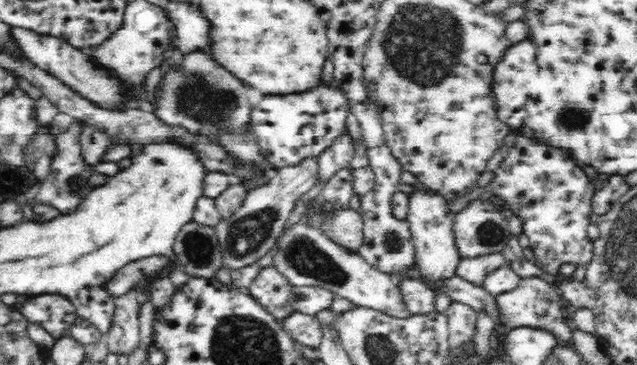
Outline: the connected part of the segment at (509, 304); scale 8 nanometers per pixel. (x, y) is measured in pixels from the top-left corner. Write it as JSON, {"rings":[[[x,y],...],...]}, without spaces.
{"rings":[[[546,276],[522,278],[520,285],[512,289],[512,291],[505,291],[493,296],[493,305],[495,305],[495,311],[497,311],[495,318],[500,327],[509,330],[518,329],[518,327],[546,328],[554,332],[561,344],[572,347],[572,326],[564,317],[564,311],[562,311],[564,304],[562,295],[552,285],[551,279]]]}

